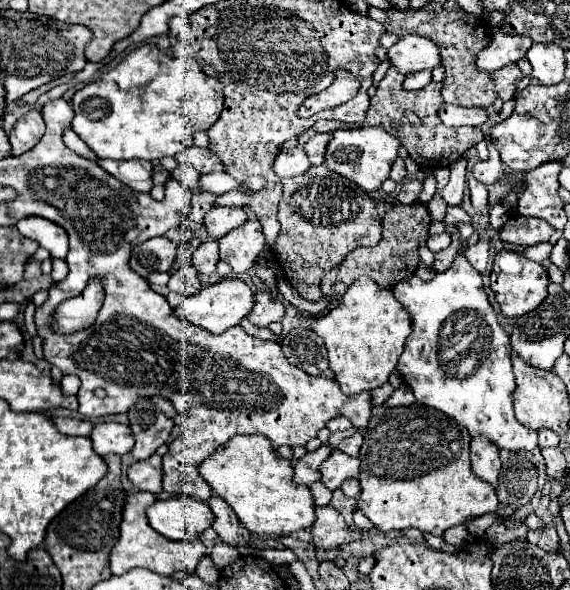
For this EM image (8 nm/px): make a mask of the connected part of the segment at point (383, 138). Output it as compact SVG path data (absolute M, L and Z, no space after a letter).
M360 127L360 129L346 129L346 131L334 131L332 141L326 149L326 165L330 165L332 171L338 171L364 191L372 193L380 189L382 181L388 179L390 167L398 153L398 139L390 133L386 133L382 127Z

